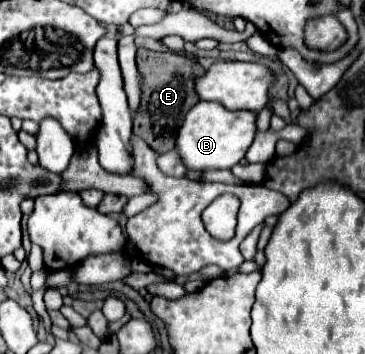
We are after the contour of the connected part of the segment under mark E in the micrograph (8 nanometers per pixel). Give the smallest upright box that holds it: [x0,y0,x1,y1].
[133,49,205,155]

